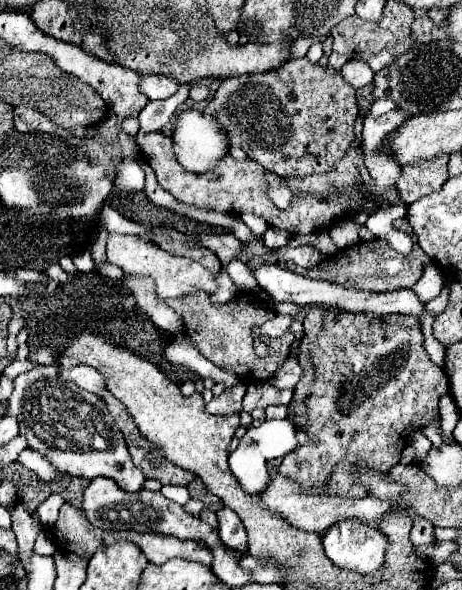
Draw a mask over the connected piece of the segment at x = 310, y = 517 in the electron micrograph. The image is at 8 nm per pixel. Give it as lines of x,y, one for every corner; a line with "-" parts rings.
280,458
269,462
269,475
271,480
273,480
273,484
263,494
263,506
269,512
277,512
277,516
281,516
283,520
287,520
291,526
295,526
299,530
323,534
331,524
335,524
335,520
345,520
345,518
359,518
359,520
367,520
369,524
377,524
383,518
383,514
391,510
391,502
379,500
375,496
367,496
363,500
341,500
337,496
327,496
327,494
299,492
301,486
295,484
291,478
285,478
278,471
279,466

